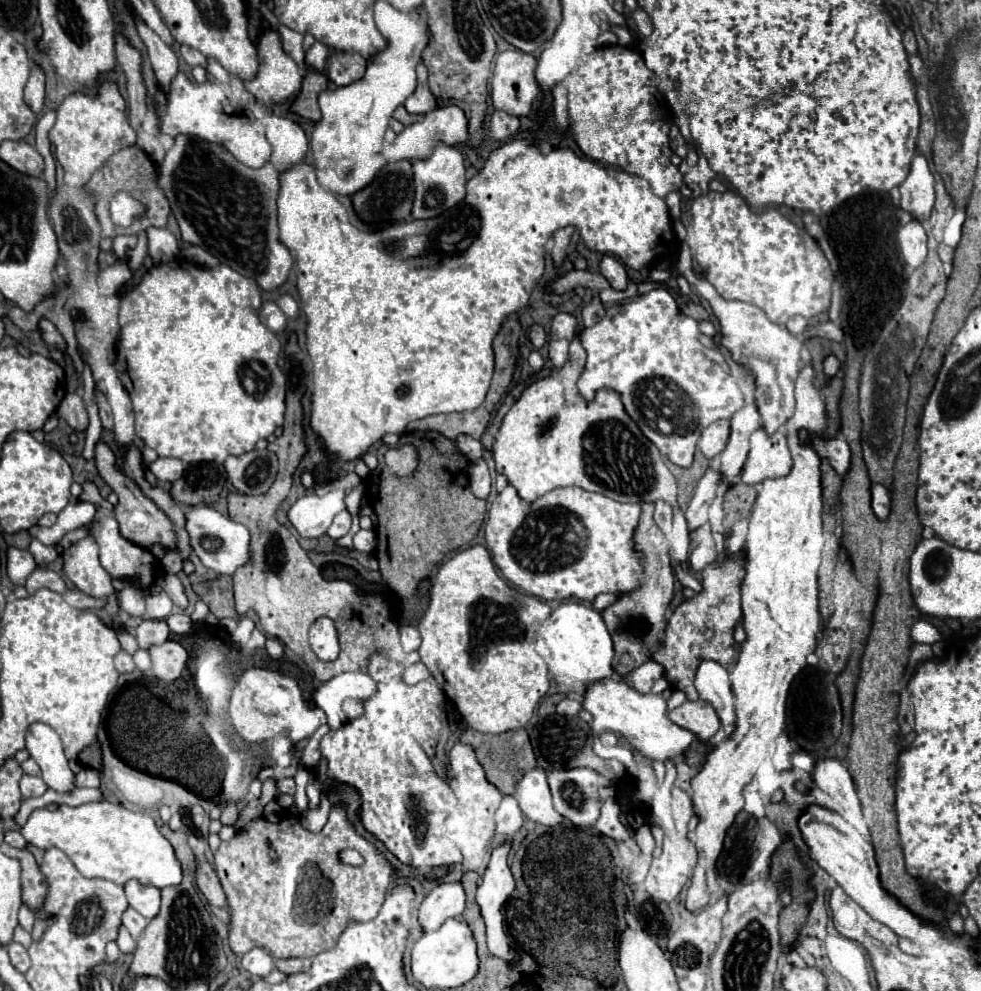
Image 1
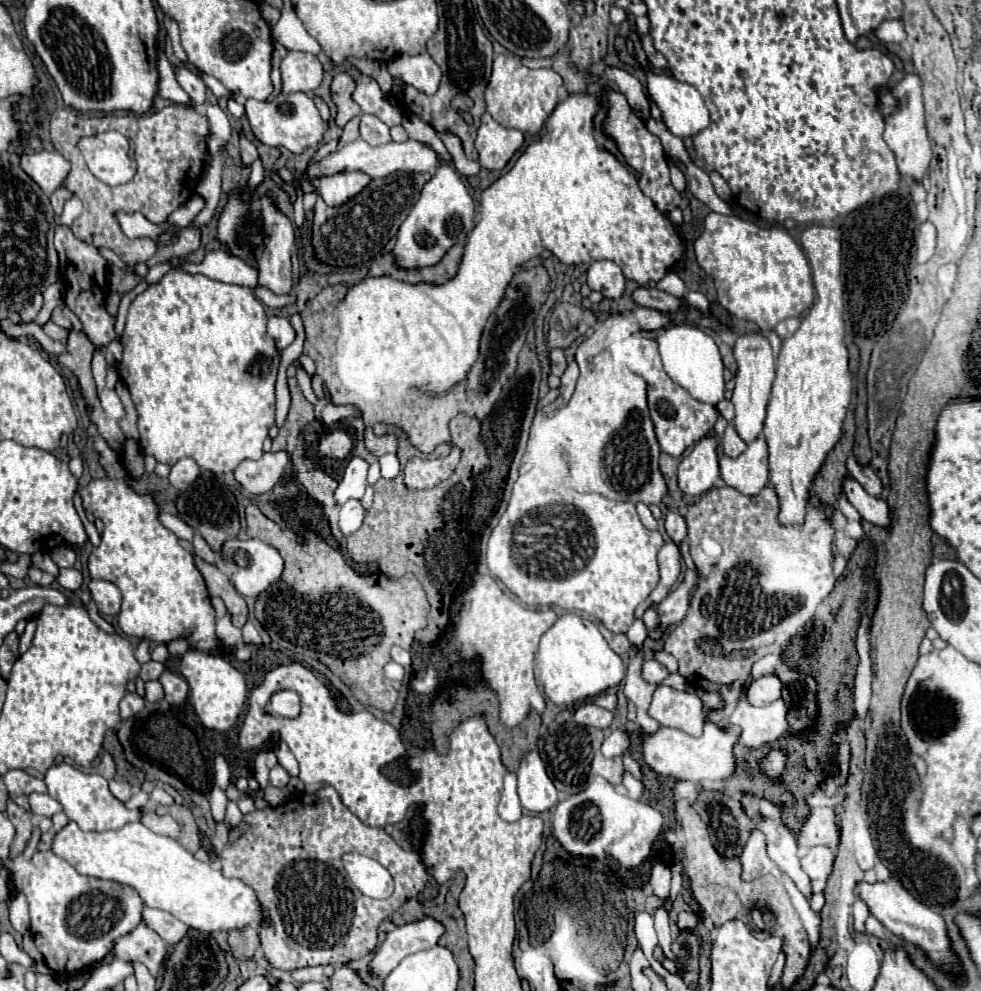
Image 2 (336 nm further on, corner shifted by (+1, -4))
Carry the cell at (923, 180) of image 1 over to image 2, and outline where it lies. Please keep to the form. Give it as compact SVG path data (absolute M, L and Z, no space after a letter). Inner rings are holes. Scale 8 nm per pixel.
M906 74L892 90L892 94L900 102L900 110L886 118L886 132L884 140L896 154L898 170L904 178L910 178L912 182L922 182L928 174L930 162L934 158L926 128L924 128L924 106L922 106L922 78L918 74Z

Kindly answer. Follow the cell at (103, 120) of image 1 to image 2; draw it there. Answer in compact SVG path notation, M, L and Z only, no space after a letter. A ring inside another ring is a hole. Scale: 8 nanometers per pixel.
M116 130L82 138L78 150L88 164L88 170L110 186L126 184L134 176L136 162L128 156L128 138Z

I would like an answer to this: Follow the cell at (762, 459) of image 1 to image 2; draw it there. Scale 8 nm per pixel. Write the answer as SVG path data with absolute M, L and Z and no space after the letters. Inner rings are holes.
M754 440L748 444L748 448L738 456L738 458L726 458L722 452L718 452L720 456L720 476L722 480L736 488L738 492L746 494L746 496L756 496L760 494L760 490L768 484L768 450L766 450L766 442L764 440Z

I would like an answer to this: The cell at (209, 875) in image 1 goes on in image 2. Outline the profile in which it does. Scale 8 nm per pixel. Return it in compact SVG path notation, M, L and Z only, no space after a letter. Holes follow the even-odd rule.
M246 926L244 930L230 930L228 932L228 944L238 960L248 960L254 956L256 948L260 946L258 938L258 928L256 926Z

